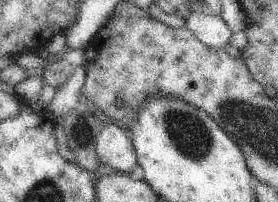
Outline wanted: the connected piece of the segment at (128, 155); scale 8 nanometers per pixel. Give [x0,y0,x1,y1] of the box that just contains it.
[96,123,138,175]

